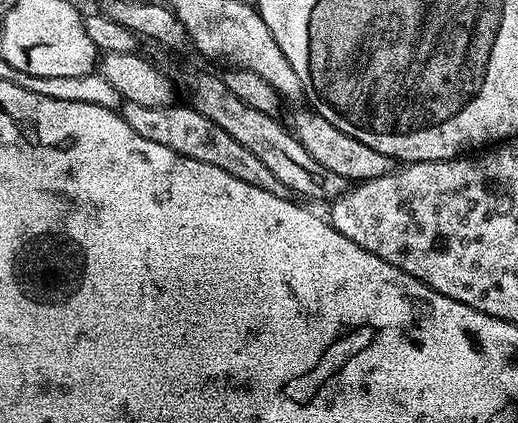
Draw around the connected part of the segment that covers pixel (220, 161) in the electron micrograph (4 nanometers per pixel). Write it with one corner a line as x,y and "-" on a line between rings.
125,100
119,105
118,111
130,126
130,130
142,134
142,138
150,138
150,142
158,142
158,146
170,146
170,150
186,158
194,158
210,166
218,166
218,170
226,170
226,174
234,174
234,178
242,178
242,182
250,182
250,186
258,186
274,194
274,198
286,198
295,204
301,203
302,198
298,190
290,190
290,186
282,186
277,176
256,155
250,154
250,150
246,150
242,142
230,138
230,134
226,134
222,126
210,122
206,114
198,114
198,110
194,110
187,103
173,102
166,106
142,106
139,102

